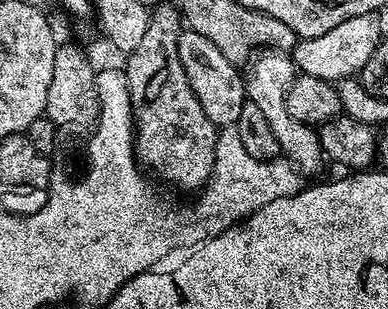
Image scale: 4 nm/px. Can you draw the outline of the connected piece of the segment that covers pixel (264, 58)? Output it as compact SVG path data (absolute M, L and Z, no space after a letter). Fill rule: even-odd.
M266 49L253 60L253 63L254 68L251 69L250 75L248 71L245 76L247 100L255 103L264 112L268 125L272 125L272 134L278 142L279 152L284 156L286 162L293 165L299 175L303 177L316 174L321 169L322 163L324 164L322 146L318 140L317 130L296 121L296 117L292 117L292 113L288 113L286 108L288 89L296 78L293 58L281 51Z

